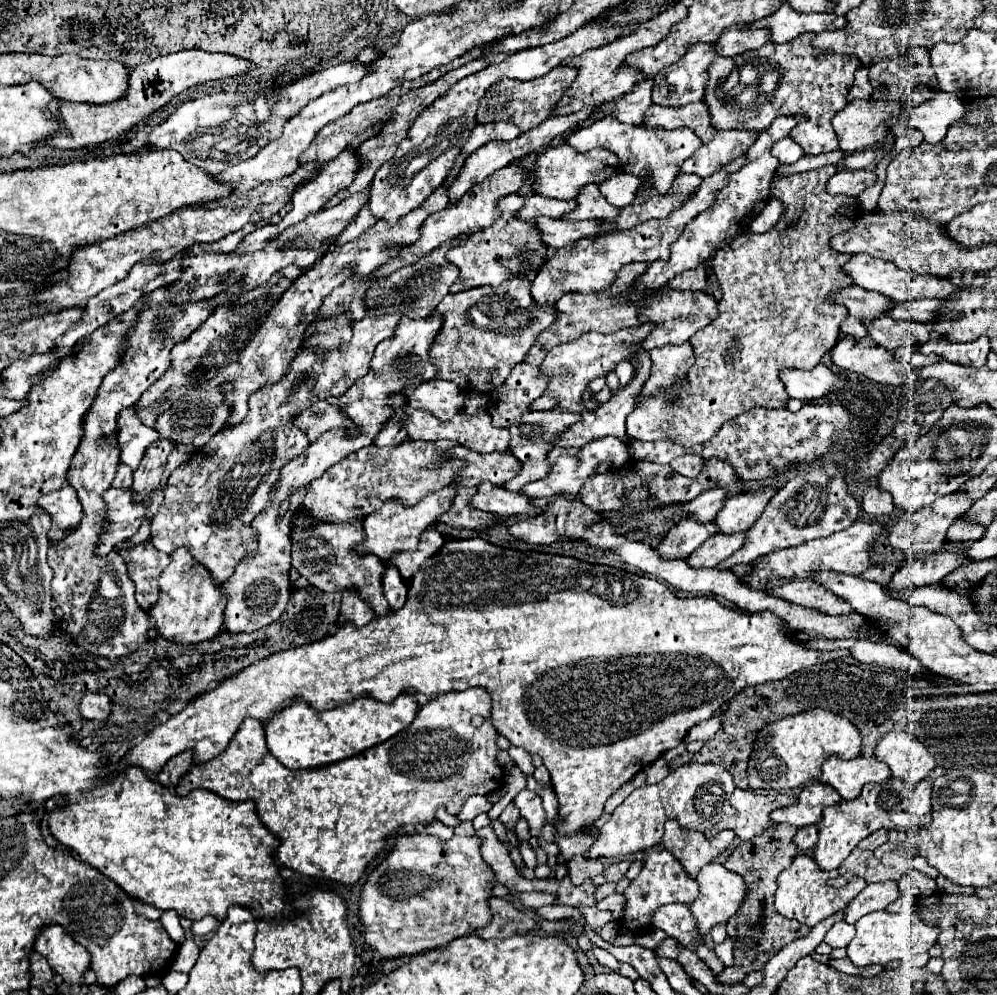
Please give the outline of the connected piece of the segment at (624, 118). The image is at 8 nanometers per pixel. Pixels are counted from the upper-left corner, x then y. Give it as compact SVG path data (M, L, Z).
M643 79L641 83L637 83L627 95L623 95L611 109L611 115L615 119L619 119L621 123L629 123L629 125L641 125L643 123L643 111L647 111L647 107L651 107L651 89L653 89L653 81L651 79Z

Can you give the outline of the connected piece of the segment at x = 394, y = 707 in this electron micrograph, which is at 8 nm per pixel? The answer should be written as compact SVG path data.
M399 695L395 703L375 703L375 699L363 697L329 711L313 711L305 703L297 701L267 723L267 747L271 755L287 769L325 767L387 741L389 737L409 727L415 715L417 703L413 695Z

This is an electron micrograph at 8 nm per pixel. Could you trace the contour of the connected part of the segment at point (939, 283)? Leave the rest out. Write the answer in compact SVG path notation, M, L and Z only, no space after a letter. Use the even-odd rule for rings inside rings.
M855 255L851 257L849 263L845 263L843 273L851 277L853 285L859 285L867 291L877 291L891 299L893 303L899 301L913 301L913 299L925 299L925 297L935 297L935 299L947 299L949 295L955 293L955 285L951 285L947 279L933 277L933 275L915 275L913 271L903 271L895 267L895 263L887 263L883 259L871 259L871 255Z

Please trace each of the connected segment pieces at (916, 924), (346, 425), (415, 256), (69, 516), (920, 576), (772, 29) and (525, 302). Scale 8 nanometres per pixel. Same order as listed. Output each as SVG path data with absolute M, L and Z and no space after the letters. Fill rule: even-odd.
M877 911L861 917L855 923L855 937L847 945L847 957L857 967L869 967L869 965L887 965L889 961L905 961L919 953L927 953L939 937L939 927L925 925L915 911L901 911L901 913L887 913Z
M317 401L311 407L303 409L299 415L293 417L293 425L299 427L309 441L315 441L325 431L339 427L355 433L355 425L337 407L329 405L327 401Z
M507 165L507 167L499 169L499 171L495 171L495 173L489 175L483 183L477 183L475 187L471 187L471 191L467 191L467 195L465 195L457 205L449 205L447 209L429 215L429 217L423 221L421 229L419 229L419 239L417 239L415 243L411 243L411 245L401 247L399 253L397 253L395 257L391 257L385 265L377 267L377 269L371 273L371 277L373 277L373 279L387 277L387 275L391 275L393 271L397 271L397 269L401 269L401 267L405 267L405 265L413 265L413 263L419 261L423 255L427 255L427 253L431 253L433 249L441 247L445 241L451 241L451 239L455 239L455 237L473 235L473 233L477 233L477 231L487 229L487 227L499 217L499 211L495 209L497 199L503 197L503 195L515 193L515 191L521 187L521 181L523 181L523 179L525 179L525 173L523 173L523 169L521 169L519 165Z
M67 483L59 491L43 495L43 499L39 499L37 505L51 515L53 521L49 529L51 541L61 541L65 535L75 531L75 527L79 527L79 519L83 517L83 509L75 495L75 489Z
M945 543L943 553L933 553L927 559L915 559L913 563L907 563L901 567L893 579L891 579L891 591L907 591L923 585L937 585L945 575L961 567L967 559L959 555L963 547L955 547L951 543Z
M783 3L775 13L751 23L751 29L769 29L771 43L787 43L801 33L821 33L845 27L845 17L831 13L797 13L791 5Z
M509 279L503 281L497 287L483 285L473 287L463 293L449 293L439 307L435 309L435 315L443 317L443 325L431 345L431 363L437 367L435 379L455 381L463 393L479 391L489 393L497 387L501 387L511 373L511 369L521 363L531 349L531 343L535 341L535 335L539 335L543 329L547 329L555 321L555 307L533 307L533 299L529 293L529 279Z

